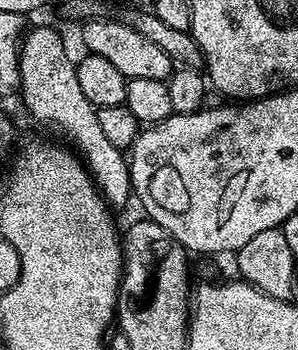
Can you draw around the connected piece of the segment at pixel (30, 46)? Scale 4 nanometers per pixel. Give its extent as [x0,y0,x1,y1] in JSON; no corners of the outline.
[18,25,133,206]

